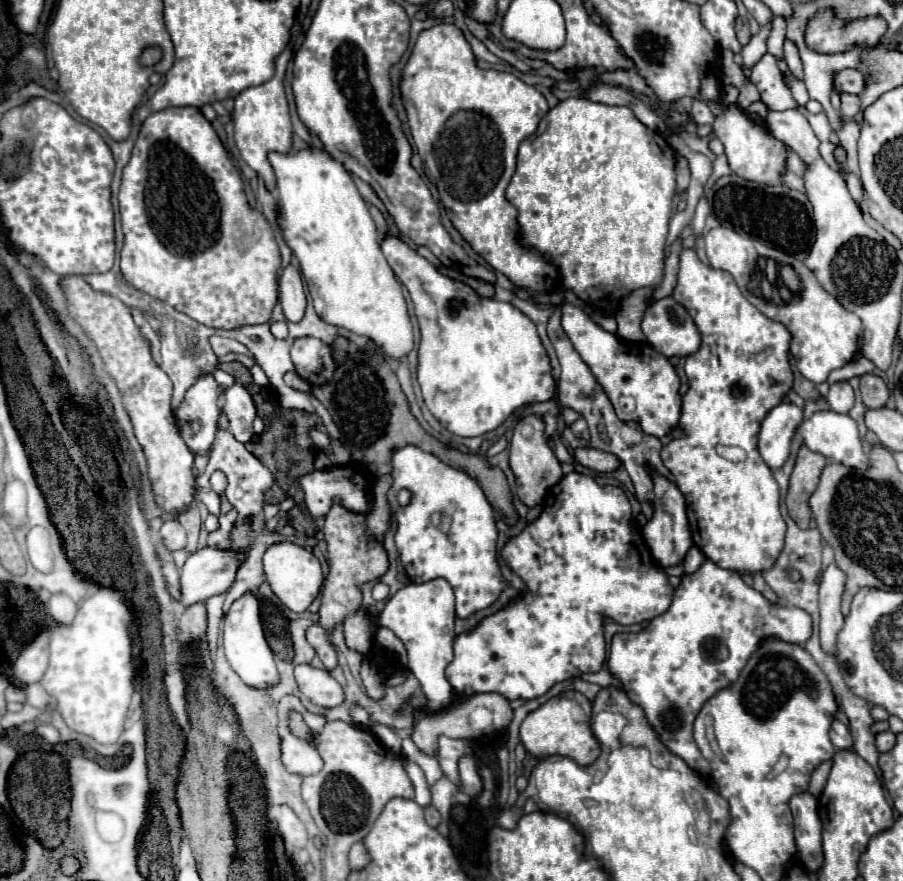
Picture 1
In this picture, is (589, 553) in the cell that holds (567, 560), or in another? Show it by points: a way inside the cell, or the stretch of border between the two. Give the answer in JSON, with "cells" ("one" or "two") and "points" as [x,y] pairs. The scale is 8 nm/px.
{"cells":"one","points":[[575,546]]}

